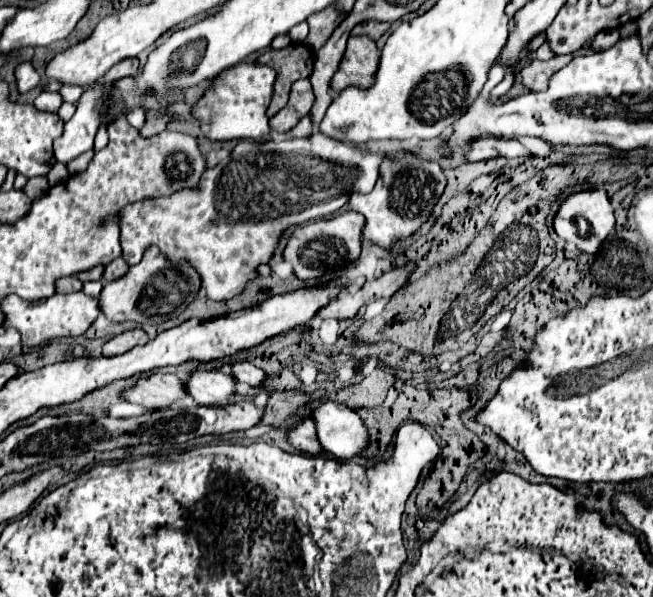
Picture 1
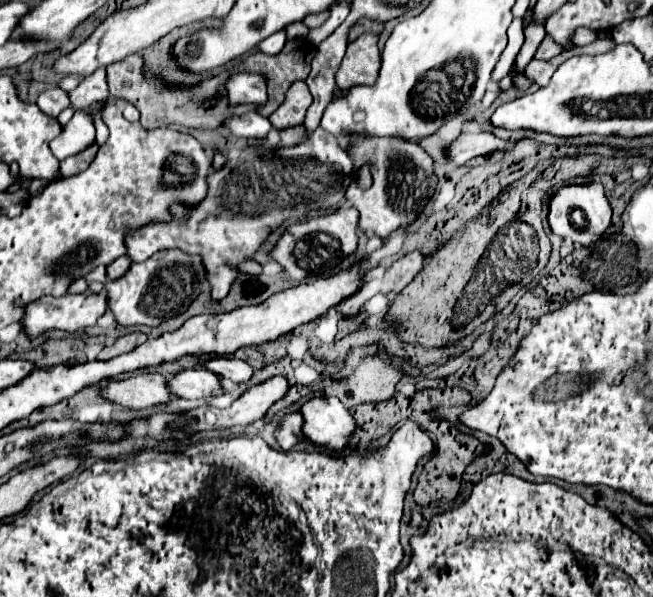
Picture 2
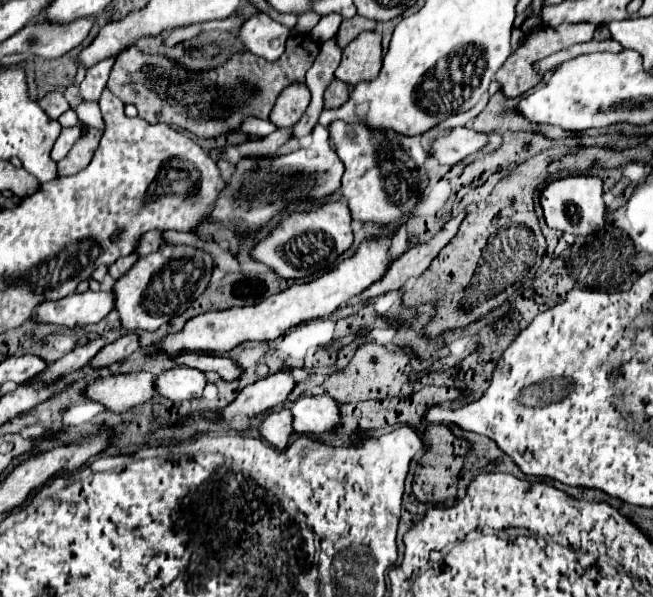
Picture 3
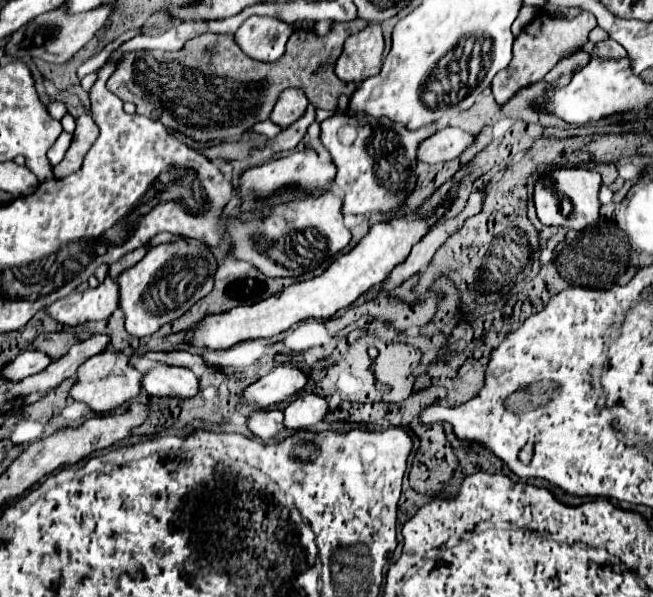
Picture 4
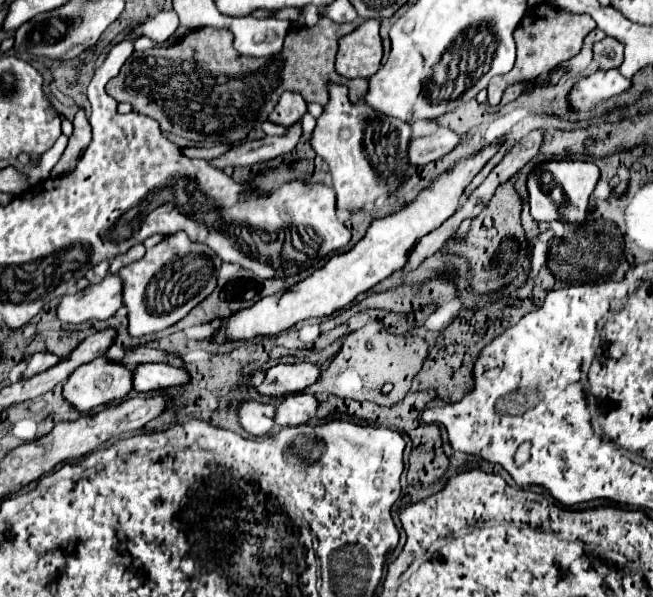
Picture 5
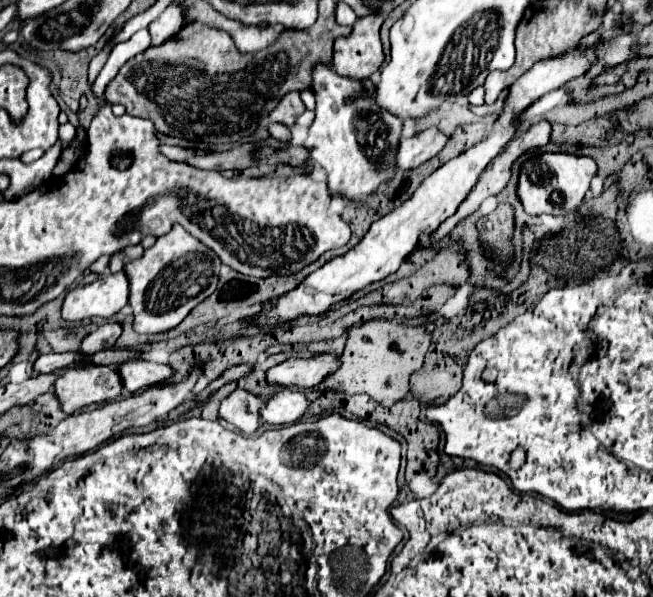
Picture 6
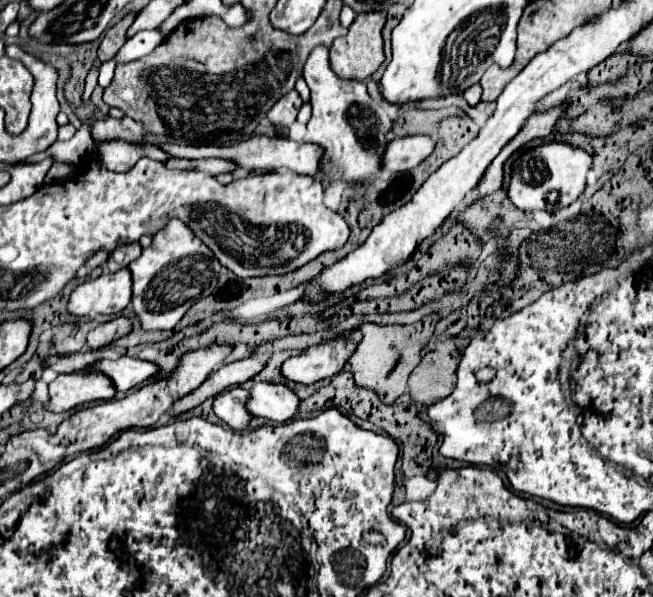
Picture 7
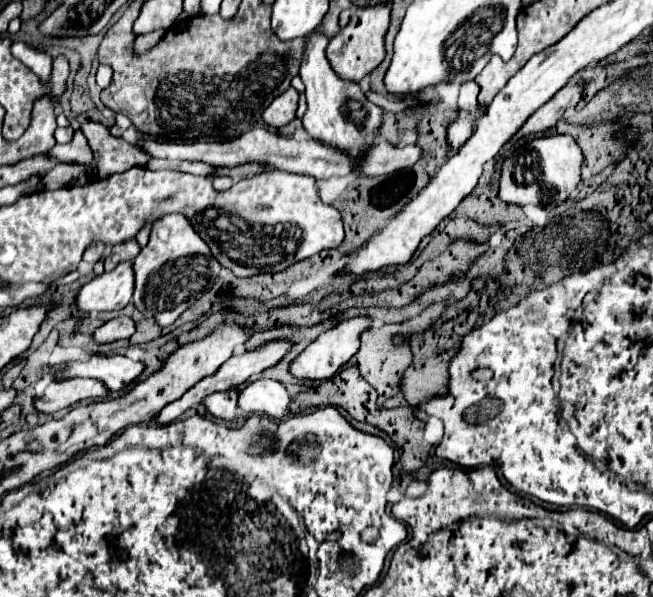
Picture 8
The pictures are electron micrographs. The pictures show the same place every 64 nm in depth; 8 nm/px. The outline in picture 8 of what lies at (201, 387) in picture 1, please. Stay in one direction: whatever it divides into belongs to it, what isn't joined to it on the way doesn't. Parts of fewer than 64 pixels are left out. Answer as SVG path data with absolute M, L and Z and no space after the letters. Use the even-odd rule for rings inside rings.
M94 356L84 362L68 362L64 366L66 378L96 378L102 380L110 390L122 390L130 386L142 372L144 372L142 362L134 362L126 356L112 356L112 358L100 358Z

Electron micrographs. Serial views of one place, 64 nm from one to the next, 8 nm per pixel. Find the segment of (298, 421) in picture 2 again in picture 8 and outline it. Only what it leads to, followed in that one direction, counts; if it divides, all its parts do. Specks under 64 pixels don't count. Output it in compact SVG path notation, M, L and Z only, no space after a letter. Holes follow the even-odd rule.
M224 390L216 392L208 398L204 398L204 406L212 412L212 416L226 420L226 422L238 422L238 390Z

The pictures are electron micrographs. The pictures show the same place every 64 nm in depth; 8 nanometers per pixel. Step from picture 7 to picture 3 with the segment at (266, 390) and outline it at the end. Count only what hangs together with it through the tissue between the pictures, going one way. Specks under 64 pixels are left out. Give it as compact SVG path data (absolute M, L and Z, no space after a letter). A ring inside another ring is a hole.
M304 396L294 402L292 414L298 434L330 434L342 420L340 406L330 396Z

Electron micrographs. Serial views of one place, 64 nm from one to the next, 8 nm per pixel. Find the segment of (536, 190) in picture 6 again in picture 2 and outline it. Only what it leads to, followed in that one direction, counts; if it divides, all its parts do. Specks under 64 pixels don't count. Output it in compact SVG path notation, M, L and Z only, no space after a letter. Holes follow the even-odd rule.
M592 182L592 184L580 184L580 186L566 186L554 192L550 200L548 222L556 236L570 238L574 244L592 246L592 242L598 242L598 238L612 224L612 208L610 208L610 202L606 198L602 184Z

